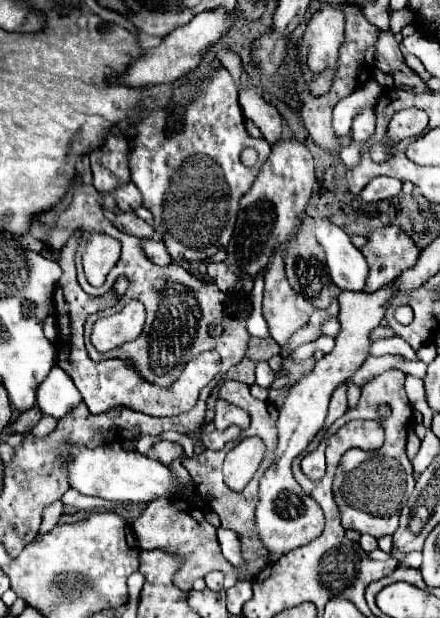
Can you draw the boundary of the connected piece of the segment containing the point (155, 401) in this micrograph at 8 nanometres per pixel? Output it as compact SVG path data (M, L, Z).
M80 231L70 237L70 241L62 249L60 261L58 261L63 273L58 285L56 285L56 291L54 291L54 307L56 307L54 315L56 315L56 323L58 323L58 337L56 337L58 359L56 359L56 365L62 367L72 377L72 381L78 387L80 395L84 397L84 403L88 405L90 413L104 413L104 411L108 411L112 407L120 407L120 405L156 417L175 416L184 413L184 411L190 411L194 407L194 403L198 401L200 389L206 387L218 375L220 357L216 351L206 351L206 353L194 357L184 367L182 375L176 379L176 383L172 387L156 387L156 385L144 381L136 373L134 367L130 367L128 363L124 363L120 359L92 361L88 357L84 341L82 341L84 323L91 314L112 307L116 303L116 295L114 295L114 291L108 291L104 296L92 297L80 287L74 265L78 241L80 241Z

